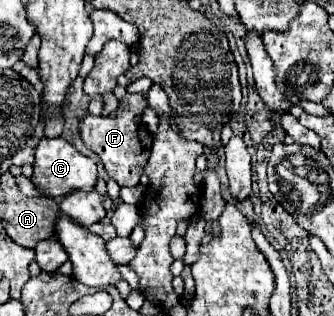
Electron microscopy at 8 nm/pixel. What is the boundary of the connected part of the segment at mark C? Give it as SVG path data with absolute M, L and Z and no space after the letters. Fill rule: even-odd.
M41 138L35 148L33 182L51 198L61 198L73 190L91 190L97 180L97 166L91 158L77 152L73 144L59 138Z

